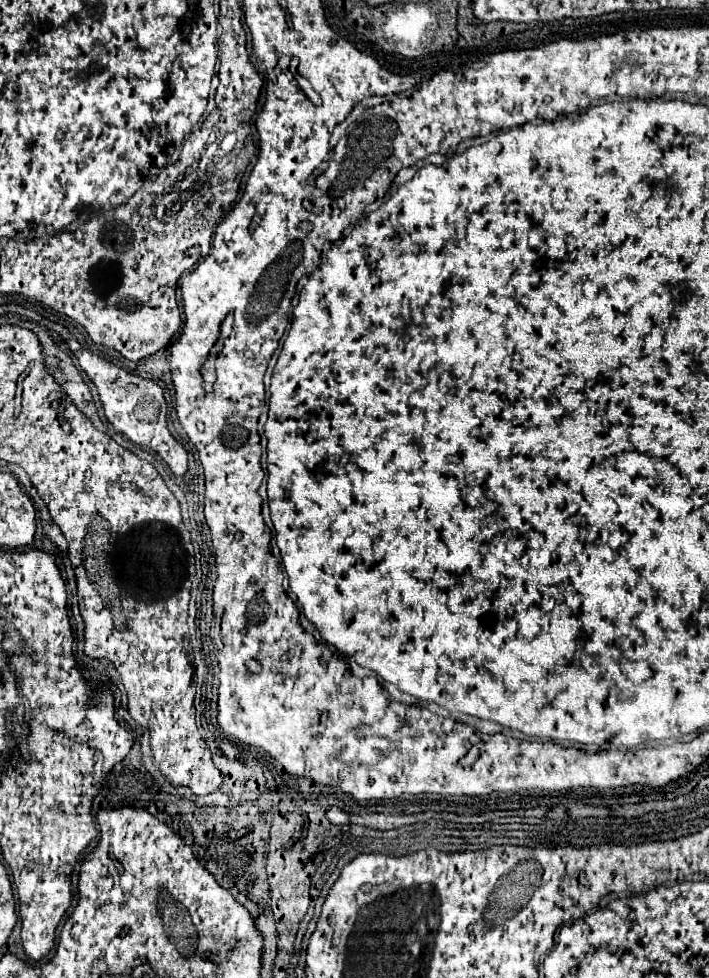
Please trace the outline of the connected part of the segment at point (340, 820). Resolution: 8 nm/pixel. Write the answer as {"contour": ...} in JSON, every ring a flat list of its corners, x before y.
{"contour":[[331,807,331,809,327,809,327,819,331,821,331,823,335,823,335,825,345,825,345,823,349,823,349,815,345,813,345,811,341,811,341,809,337,809,337,807]]}

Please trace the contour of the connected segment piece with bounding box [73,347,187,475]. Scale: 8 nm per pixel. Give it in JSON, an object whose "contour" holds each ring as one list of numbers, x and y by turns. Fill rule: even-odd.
{"contour":[[81,347,73,349,73,355,77,357,81,371,85,371,87,377,97,387,105,417,115,427,115,431,123,433,137,445,147,445,149,449,153,449,161,457,161,461,165,461,169,465,173,475,185,475,187,451,171,437,171,433,167,429,167,403,165,403,161,387,157,383,153,383,151,379,131,375,131,373,119,369,117,365,111,365,109,361,105,361]]}

